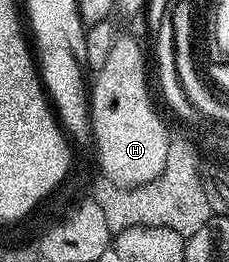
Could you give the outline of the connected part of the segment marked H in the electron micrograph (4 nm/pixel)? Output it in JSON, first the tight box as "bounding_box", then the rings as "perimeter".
{"bounding_box":[88,36,171,186],"perimeter":[[[118,36],[111,44],[111,53],[107,56],[103,68],[95,72],[97,78],[91,82],[91,97],[88,109],[91,111],[91,134],[97,137],[95,149],[103,160],[103,174],[110,183],[123,186],[141,186],[159,177],[167,164],[171,134],[163,119],[153,107],[153,98],[149,95],[149,82],[145,79],[145,50],[133,38]]]}

